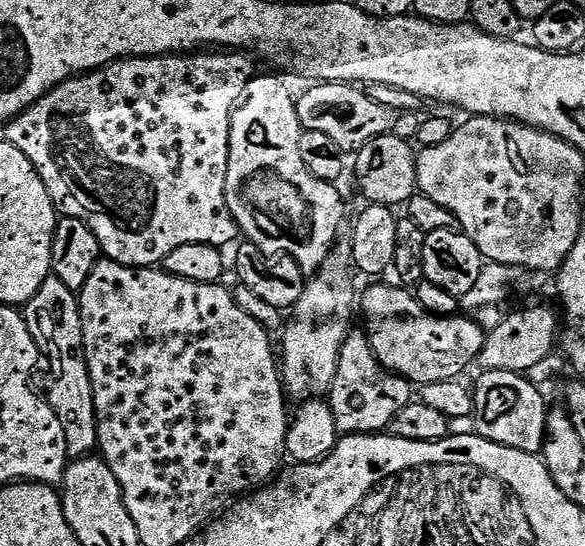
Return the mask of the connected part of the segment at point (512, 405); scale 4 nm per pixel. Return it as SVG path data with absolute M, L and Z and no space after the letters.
M482 371L479 374L478 384L473 384L474 414L478 419L477 434L483 435L488 441L499 443L512 449L520 449L529 455L538 455L546 445L546 417L548 406L546 399L541 395L535 384L526 380L525 374L516 371Z

